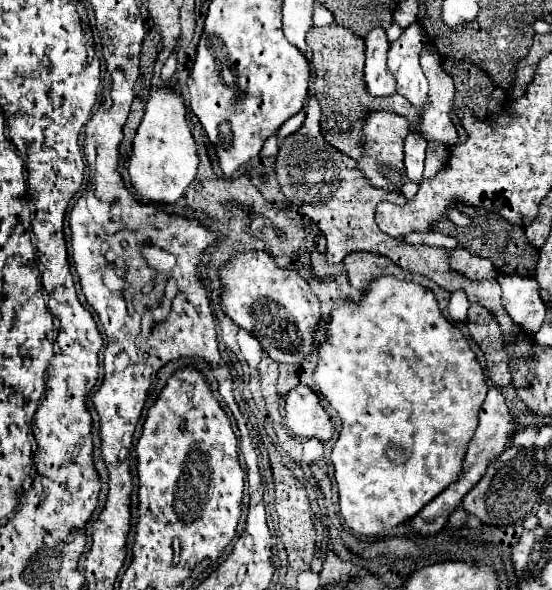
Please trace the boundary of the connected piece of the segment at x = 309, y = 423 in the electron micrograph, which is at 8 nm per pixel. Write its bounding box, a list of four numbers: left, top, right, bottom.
[285,386,333,440]

